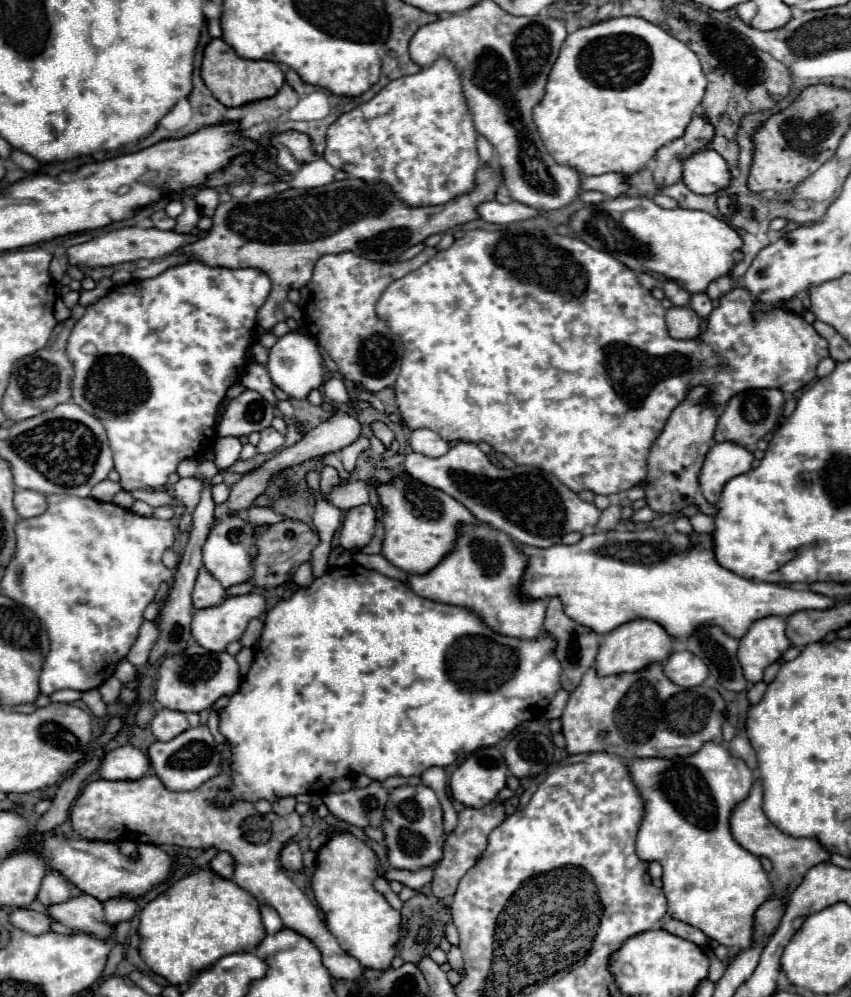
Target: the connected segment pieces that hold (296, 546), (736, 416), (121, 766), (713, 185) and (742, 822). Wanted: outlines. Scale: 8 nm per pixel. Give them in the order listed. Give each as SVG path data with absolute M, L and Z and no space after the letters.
M284 519L280 523L266 527L264 531L260 531L258 539L256 539L258 553L252 561L254 573L248 581L254 589L254 593L264 593L268 589L276 589L276 587L288 583L290 577L294 575L294 571L310 559L310 553L318 545L318 541L320 539L312 527L308 527L302 521L294 521L294 519Z
M750 389L750 391L742 391L742 393L734 395L726 403L724 413L718 419L714 441L716 443L732 441L732 443L738 443L748 449L754 447L774 427L776 419L782 413L782 405L784 405L784 397L782 397L782 391L778 391L778 389Z
M124 745L124 747L116 747L110 753L106 753L102 767L100 767L100 777L112 779L112 781L140 779L148 771L150 771L148 757L136 747Z
M702 149L682 163L682 179L694 193L710 195L728 187L730 169L716 151Z
M760 781L754 783L748 799L744 799L740 805L736 805L732 819L732 835L734 839L750 853L758 855L758 857L768 857L774 865L774 873L778 875L778 889L776 893L782 895L782 905L788 903L788 895L794 891L794 887L798 887L798 883L802 881L802 877L806 875L806 871L818 863L826 863L830 859L830 855L824 851L824 847L816 841L816 839L796 839L786 835L784 831L780 831L778 827L774 827L774 823L770 823L770 819L764 815L762 811L762 787Z

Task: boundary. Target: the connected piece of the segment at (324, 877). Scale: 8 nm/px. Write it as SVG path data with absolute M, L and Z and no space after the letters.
M340 833L328 839L316 855L312 891L324 913L326 927L338 939L340 947L354 955L366 969L390 969L400 939L402 915L390 907L380 891L374 889L378 873L376 853L352 833Z

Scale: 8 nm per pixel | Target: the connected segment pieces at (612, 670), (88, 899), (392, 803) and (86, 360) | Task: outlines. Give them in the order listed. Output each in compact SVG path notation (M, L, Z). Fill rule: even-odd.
M634 619L602 637L600 651L596 655L596 671L598 675L618 675L624 671L640 671L648 663L654 663L654 661L664 663L672 655L672 649L674 649L674 639L660 623L650 619Z
M86 893L72 897L66 903L50 905L48 915L74 931L86 931L94 937L106 937L112 931L112 925L104 921L102 903Z
M404 785L390 791L382 831L386 835L388 863L396 869L432 867L442 859L446 835L442 831L442 809L434 791L426 785Z
M190 261L178 267L172 267L164 271L158 277L144 279L144 281L130 281L126 285L114 287L110 293L106 293L102 299L86 307L84 317L74 325L66 353L68 359L74 365L74 379L72 379L72 401L78 403L86 413L100 419L106 427L106 435L110 439L110 449L114 455L114 469L120 475L120 485L124 491L144 489L144 487L162 487L172 473L176 473L176 467L180 461L190 457L200 457L208 447L210 441L216 439L216 413L222 397L226 391L238 383L246 369L246 355L248 349L254 343L254 325L256 325L256 313L266 301L266 295L270 293L270 279L262 275L258 269L228 269L228 267L206 267L200 261ZM120 355L132 359L132 361L120 361Z

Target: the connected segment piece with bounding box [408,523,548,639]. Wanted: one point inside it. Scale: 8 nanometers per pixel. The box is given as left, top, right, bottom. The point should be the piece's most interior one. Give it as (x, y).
(481, 574)

